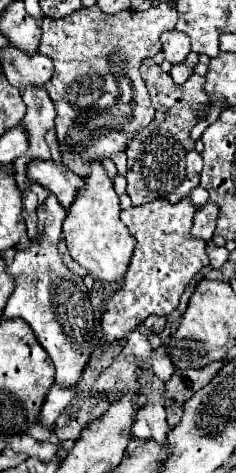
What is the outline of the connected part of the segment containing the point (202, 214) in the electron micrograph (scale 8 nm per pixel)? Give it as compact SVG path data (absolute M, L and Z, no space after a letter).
M209 200L195 214L195 222L193 222L193 230L191 230L193 236L203 238L205 242L211 240L211 236L215 232L215 226L217 226L217 218L219 218L219 206L213 200Z

